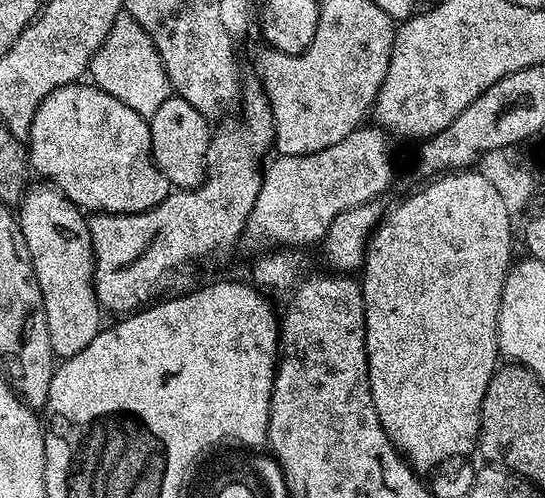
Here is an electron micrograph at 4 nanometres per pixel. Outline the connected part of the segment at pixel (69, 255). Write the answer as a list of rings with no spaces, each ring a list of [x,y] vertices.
[[[50,185],[42,186],[46,187],[27,186],[22,202],[17,204],[16,218],[32,257],[34,280],[40,285],[44,313],[48,317],[48,337],[52,337],[52,349],[59,360],[64,360],[80,353],[80,349],[86,348],[92,337],[98,335],[104,326],[104,312],[99,307],[94,292],[94,246],[87,216],[61,191]]]

